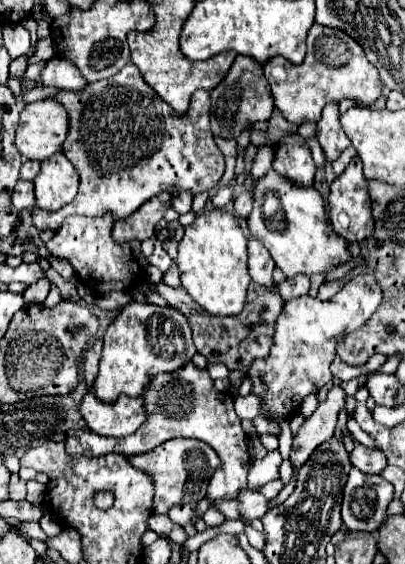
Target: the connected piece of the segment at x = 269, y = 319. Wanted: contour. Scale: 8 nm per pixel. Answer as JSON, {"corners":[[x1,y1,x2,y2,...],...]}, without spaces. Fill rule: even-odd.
{"corners":[[163,281,157,287,159,287,159,295,165,297,169,301,169,305,173,305,175,309,189,307,193,311,193,315,191,315,193,341,195,341,197,353,205,355,209,359,209,363,223,363,231,371,237,369,237,371,245,373,247,365,251,365,253,359,267,357,267,353,271,349,271,341,273,341,275,317,279,317,279,313,283,309,283,299,279,297,279,293,267,291,267,289,251,283,249,291,247,291,247,301,245,301,243,313,239,313,235,317,211,317,207,311,199,309,199,305,195,305,195,301,191,301,189,293,183,287,173,289,173,287,165,285]]}

